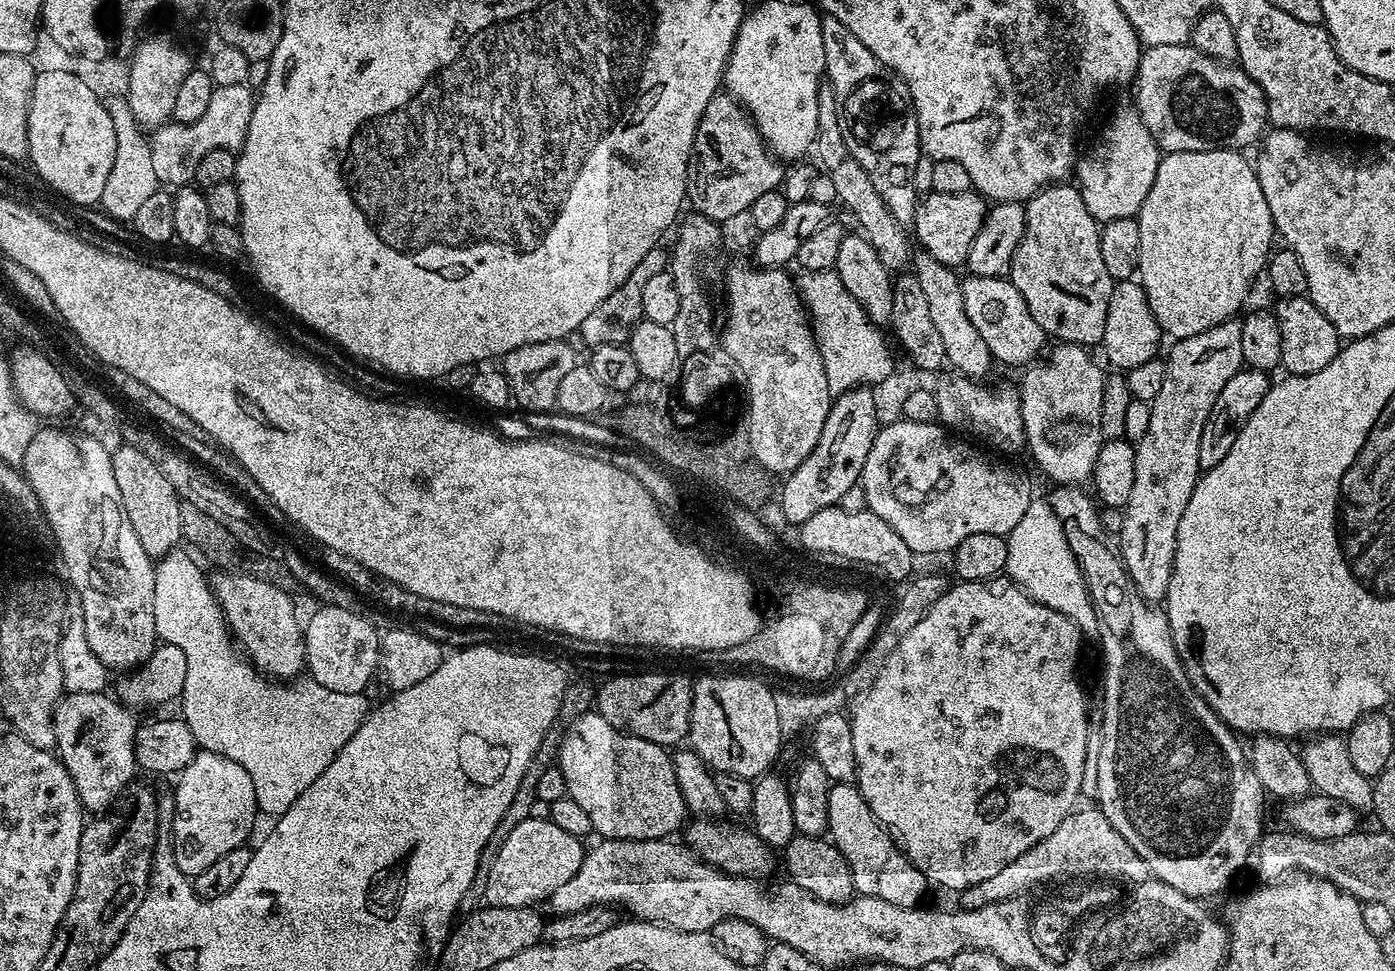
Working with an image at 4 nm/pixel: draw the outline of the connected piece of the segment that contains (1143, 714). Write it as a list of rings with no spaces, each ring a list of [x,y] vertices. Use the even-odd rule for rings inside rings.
[[[1056,486],[1051,489],[1053,492],[1046,496],[1048,505],[1058,514],[1058,518],[1064,521],[1066,527],[1066,542],[1074,554],[1074,558],[1081,566],[1082,575],[1086,586],[1088,587],[1088,596],[1092,600],[1092,605],[1096,611],[1096,617],[1100,623],[1098,641],[1100,648],[1104,651],[1104,725],[1100,728],[1100,749],[1095,749],[1094,764],[1096,760],[1096,796],[1098,807],[1103,812],[1104,817],[1126,838],[1126,842],[1146,862],[1149,873],[1155,879],[1161,880],[1164,884],[1174,886],[1182,894],[1190,898],[1201,898],[1200,896],[1216,896],[1219,892],[1224,892],[1232,884],[1232,864],[1249,863],[1254,849],[1262,835],[1260,828],[1260,819],[1264,816],[1264,800],[1266,793],[1258,782],[1258,774],[1254,774],[1252,761],[1249,753],[1239,744],[1237,733],[1233,732],[1220,716],[1216,709],[1212,707],[1207,699],[1203,700],[1198,693],[1192,689],[1192,680],[1188,677],[1188,672],[1184,669],[1184,664],[1180,661],[1182,656],[1181,649],[1177,648],[1176,642],[1172,637],[1170,622],[1168,621],[1167,611],[1153,606],[1144,600],[1138,594],[1130,574],[1126,570],[1123,560],[1120,559],[1120,553],[1115,547],[1111,548],[1111,543],[1106,539],[1106,532],[1100,529],[1100,512],[1097,501],[1080,486]]]

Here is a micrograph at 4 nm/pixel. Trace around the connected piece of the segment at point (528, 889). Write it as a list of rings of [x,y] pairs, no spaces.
[[[526,819],[518,822],[502,842],[488,868],[484,900],[494,908],[531,908],[539,900],[547,901],[569,878],[578,874],[586,851],[581,837],[566,834],[550,819]]]

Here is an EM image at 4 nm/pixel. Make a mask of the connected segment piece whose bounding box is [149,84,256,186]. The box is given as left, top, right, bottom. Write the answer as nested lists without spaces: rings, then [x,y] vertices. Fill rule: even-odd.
[[[247,84],[222,86],[212,95],[210,107],[206,114],[202,114],[202,118],[198,118],[198,122],[193,124],[169,122],[155,129],[150,136],[149,150],[159,183],[164,186],[191,185],[196,179],[198,162],[202,162],[202,158],[206,158],[210,150],[240,149],[244,145],[246,130],[250,126],[255,105],[256,96]]]

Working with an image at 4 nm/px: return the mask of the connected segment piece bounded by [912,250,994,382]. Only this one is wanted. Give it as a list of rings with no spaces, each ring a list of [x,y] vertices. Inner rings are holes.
[[[923,250],[917,251],[912,260],[912,268],[920,283],[922,295],[930,305],[930,319],[942,338],[942,347],[946,350],[946,361],[953,364],[959,375],[977,382],[985,379],[984,375],[994,367],[992,351],[986,346],[982,334],[978,334],[974,322],[970,322],[970,314],[966,314],[966,302],[962,300],[962,276],[957,269],[948,268],[938,258],[934,258]]]

